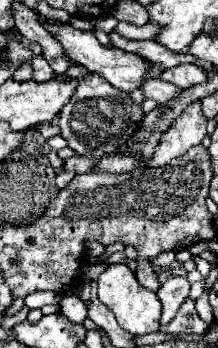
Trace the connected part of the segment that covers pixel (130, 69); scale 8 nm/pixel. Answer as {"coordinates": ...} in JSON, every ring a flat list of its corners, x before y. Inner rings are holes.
{"coordinates":[[46,20,44,22,44,28,60,42,60,46,64,48,64,52,74,58,78,64,86,66,88,70,96,72,96,74,102,74,112,86,116,86,118,90,124,90,124,92,134,92,138,90,144,80,148,78,158,78,164,68,162,66,154,66,150,64,146,58,138,56,138,54,130,54,130,52,124,52,124,50,116,50,116,48,108,48,108,46,102,46,96,36,92,36,92,32,82,32,82,30,76,30,72,28,70,24,66,22,58,22,58,20]]}

